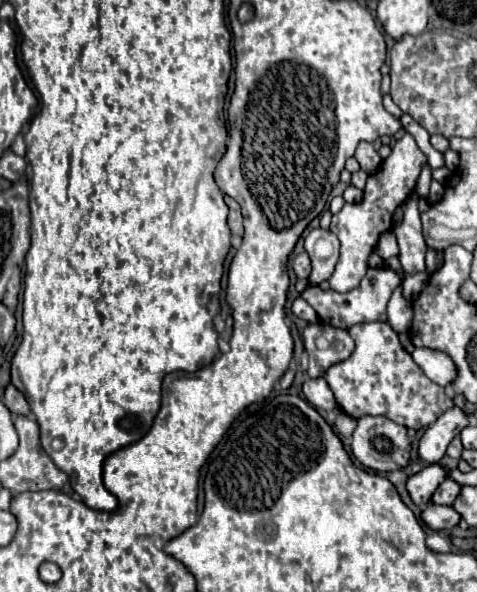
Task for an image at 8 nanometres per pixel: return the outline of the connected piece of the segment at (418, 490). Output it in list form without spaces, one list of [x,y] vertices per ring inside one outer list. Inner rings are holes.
[[[431,464],[425,466],[421,472],[409,476],[407,480],[407,492],[411,496],[411,500],[417,506],[423,506],[431,500],[431,494],[435,492],[435,488],[447,478],[447,470],[441,464]]]

